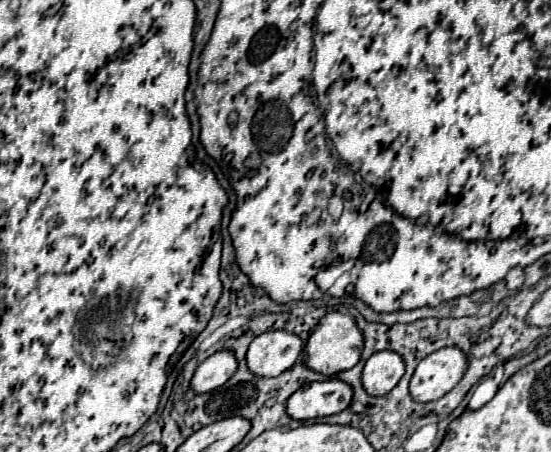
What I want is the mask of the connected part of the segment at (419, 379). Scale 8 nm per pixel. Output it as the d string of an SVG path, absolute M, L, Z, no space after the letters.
M449 346L435 350L419 362L411 378L411 396L415 402L431 402L445 396L465 374L467 356L463 350Z

